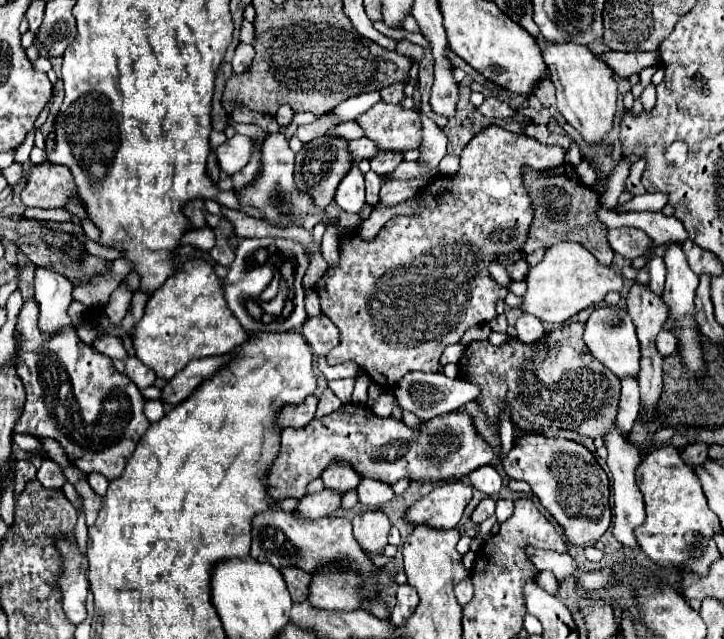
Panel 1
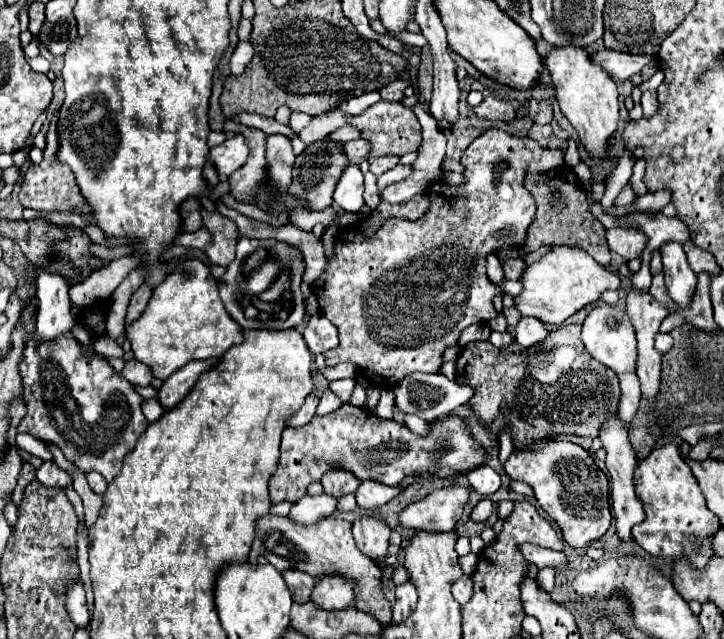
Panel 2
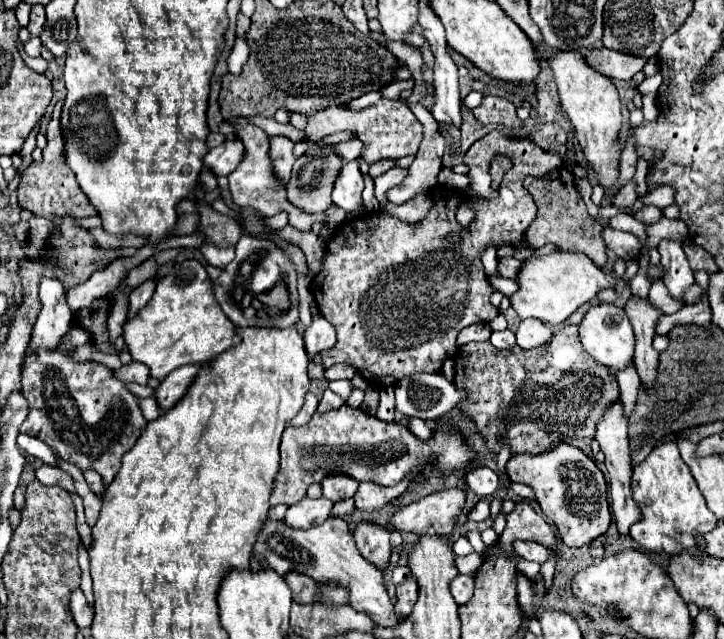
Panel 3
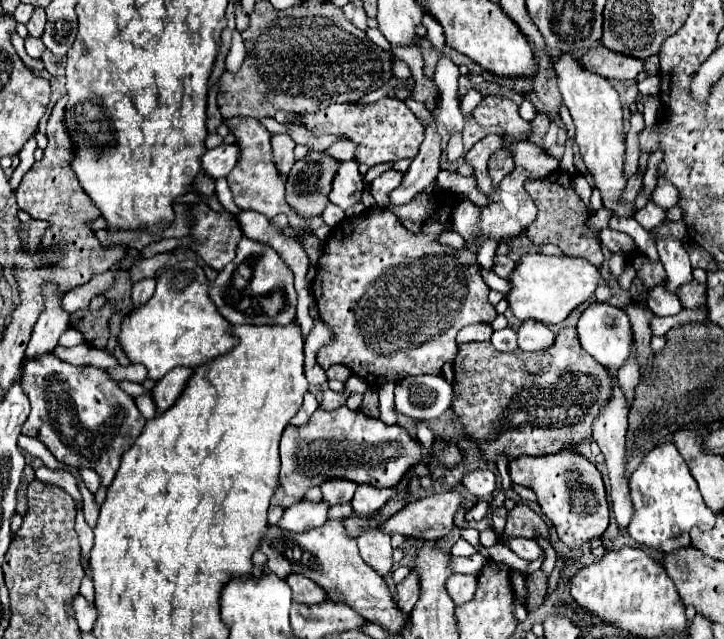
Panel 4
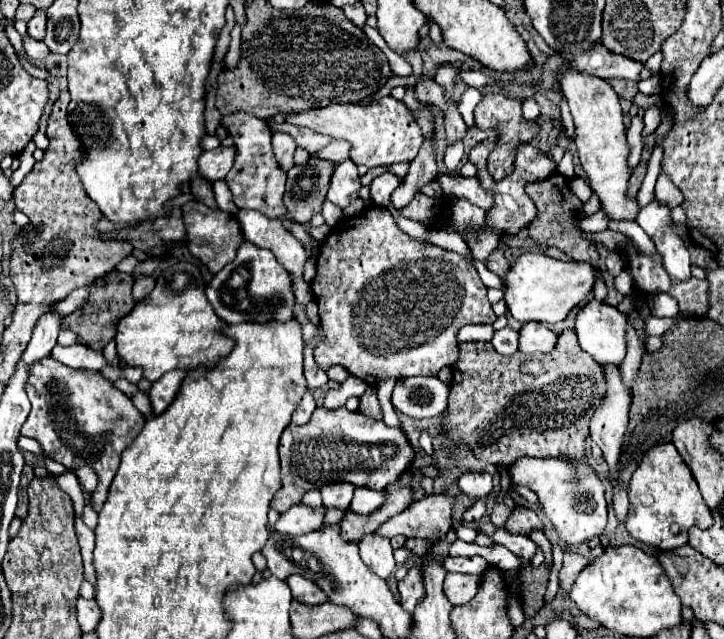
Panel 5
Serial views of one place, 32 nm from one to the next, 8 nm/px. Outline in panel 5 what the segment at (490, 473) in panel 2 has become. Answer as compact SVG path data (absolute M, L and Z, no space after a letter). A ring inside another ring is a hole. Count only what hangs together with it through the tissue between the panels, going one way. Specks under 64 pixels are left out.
M464 472L458 480L456 486L462 494L470 498L486 498L492 490L492 474L488 472Z

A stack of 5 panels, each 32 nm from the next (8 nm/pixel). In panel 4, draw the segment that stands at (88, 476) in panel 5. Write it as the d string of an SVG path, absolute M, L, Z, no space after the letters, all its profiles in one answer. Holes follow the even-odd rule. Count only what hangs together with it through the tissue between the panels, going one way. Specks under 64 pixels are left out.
M80 468L80 476L82 476L82 480L84 480L84 484L86 484L86 488L88 488L90 492L96 492L96 490L98 490L98 486L100 486L100 476L98 476L92 468Z

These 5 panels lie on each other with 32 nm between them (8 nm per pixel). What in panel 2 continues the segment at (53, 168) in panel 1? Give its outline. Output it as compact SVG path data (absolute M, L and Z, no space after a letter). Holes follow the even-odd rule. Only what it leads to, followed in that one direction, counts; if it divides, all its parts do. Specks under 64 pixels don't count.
M56 112L50 120L50 128L48 128L48 134L46 134L44 160L40 164L30 164L28 170L24 172L20 194L18 194L20 204L24 208L32 208L32 210L38 210L38 212L74 212L74 214L80 214L80 216L88 216L88 214L92 214L92 208L88 206L88 202L80 194L74 172L56 158L58 148L60 148L60 140L58 140L58 112Z

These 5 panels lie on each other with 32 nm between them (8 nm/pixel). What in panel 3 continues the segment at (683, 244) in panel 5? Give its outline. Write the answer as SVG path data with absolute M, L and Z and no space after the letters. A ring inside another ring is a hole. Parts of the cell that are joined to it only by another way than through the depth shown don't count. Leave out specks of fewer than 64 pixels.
M646 206L640 212L636 212L634 218L640 220L644 226L650 226L650 224L654 224L654 222L658 222L662 218L662 210L656 208L656 206ZM662 240L658 244L658 252L664 266L664 284L668 292L682 302L682 292L688 288L688 284L694 284L694 272L688 264L682 242Z

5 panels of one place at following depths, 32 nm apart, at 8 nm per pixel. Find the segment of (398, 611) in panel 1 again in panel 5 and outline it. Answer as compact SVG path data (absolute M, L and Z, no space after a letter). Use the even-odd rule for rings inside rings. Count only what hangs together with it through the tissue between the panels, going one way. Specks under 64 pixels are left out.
M418 566L410 568L406 578L398 582L398 592L400 592L402 608L406 608L408 612L414 612L414 608L424 600L424 578Z

